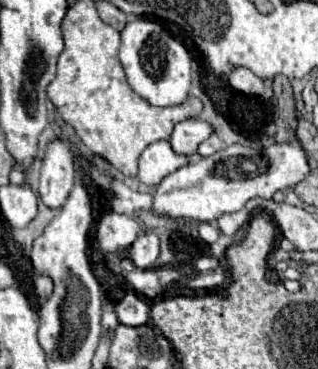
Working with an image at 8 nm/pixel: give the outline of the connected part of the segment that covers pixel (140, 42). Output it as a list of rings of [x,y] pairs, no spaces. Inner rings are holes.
[[[147,17],[129,21],[121,31],[119,59],[133,91],[147,99],[151,105],[177,105],[187,97],[191,85],[191,55],[185,45],[169,35],[159,23]]]

